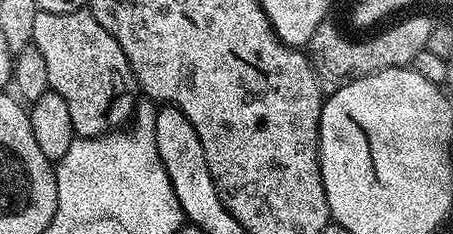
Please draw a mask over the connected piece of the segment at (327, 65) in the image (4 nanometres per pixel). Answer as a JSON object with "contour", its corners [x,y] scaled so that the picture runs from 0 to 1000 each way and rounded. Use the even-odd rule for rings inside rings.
{"contour":[[[907,68],[883,103],[848,128],[821,171],[764,171],[731,94],[715,94],[691,128],[691,162],[673,192],[673,235],[687,261],[706,363],[746,368],[768,359],[799,325],[839,308],[852,291],[896,291],[914,278],[925,222],[936,218],[947,179],[956,90],[943,68]]]}

